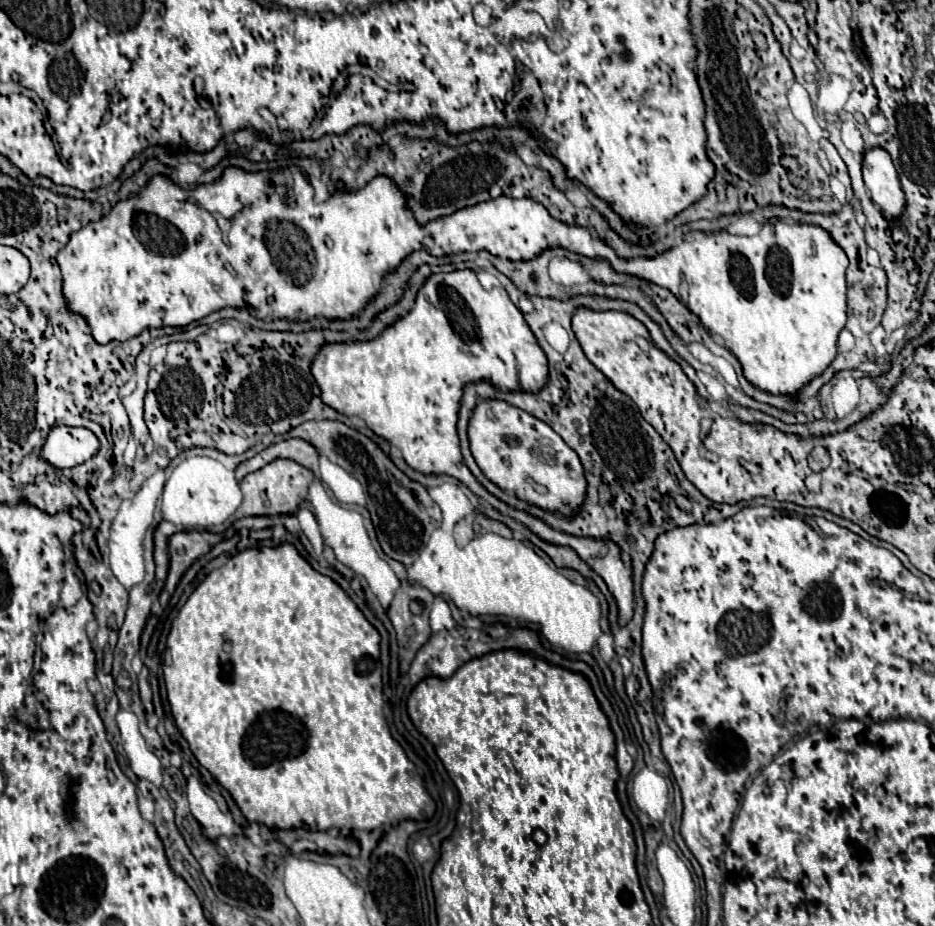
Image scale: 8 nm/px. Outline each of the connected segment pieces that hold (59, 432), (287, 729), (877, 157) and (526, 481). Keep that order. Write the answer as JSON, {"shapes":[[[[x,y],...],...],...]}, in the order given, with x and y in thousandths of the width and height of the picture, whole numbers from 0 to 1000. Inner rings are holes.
{"shapes":[[[[61,460],[52,467],[46,482],[46,495],[61,505],[76,505],[99,495],[106,486],[106,475],[93,462]]],[[[313,587],[296,592],[262,594],[245,603],[236,613],[228,616],[202,644],[191,665],[183,674],[179,689],[183,715],[174,719],[179,756],[194,795],[200,799],[211,823],[226,834],[226,838],[249,860],[264,888],[283,890],[292,896],[326,894],[333,898],[350,898],[360,894],[365,898],[393,896],[399,898],[407,890],[425,892],[431,886],[457,886],[463,879],[461,860],[452,853],[452,842],[444,825],[433,816],[431,808],[418,797],[410,773],[407,745],[407,713],[405,713],[405,683],[390,670],[378,648],[354,624],[337,618],[316,594]]],[[[934,160],[925,164],[923,194],[932,207],[932,216],[942,225],[944,233],[959,242],[968,229],[968,207],[953,168],[947,162]]],[[[517,432],[502,456],[502,477],[514,510],[536,529],[547,529],[564,544],[598,557],[617,557],[628,536],[628,518],[615,486],[583,456],[538,434]]]]}

